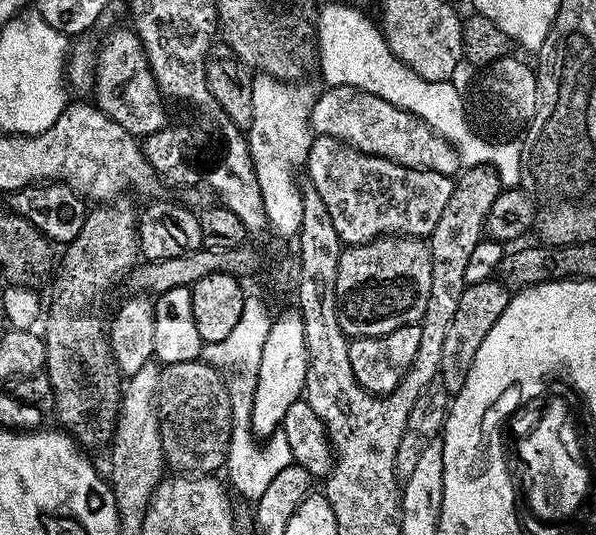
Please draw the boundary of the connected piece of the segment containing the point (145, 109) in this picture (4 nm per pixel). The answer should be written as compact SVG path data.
M132 28L113 30L97 49L93 101L96 108L137 139L166 126L165 99L156 85L142 43Z

